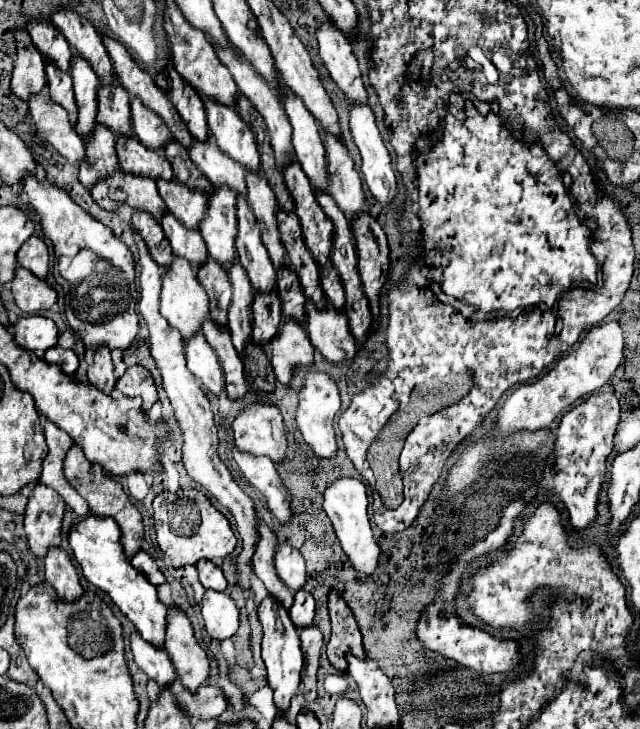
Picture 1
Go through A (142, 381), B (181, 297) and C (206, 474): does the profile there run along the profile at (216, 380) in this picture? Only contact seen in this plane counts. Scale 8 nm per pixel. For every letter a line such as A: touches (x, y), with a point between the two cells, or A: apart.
A: apart
B: touches (191, 334)
C: touches (189, 369)

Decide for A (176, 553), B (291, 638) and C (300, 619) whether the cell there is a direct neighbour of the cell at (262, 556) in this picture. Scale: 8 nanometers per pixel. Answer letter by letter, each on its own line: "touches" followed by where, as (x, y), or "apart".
A: apart
B: touches (278, 602)
C: touches (292, 600)

